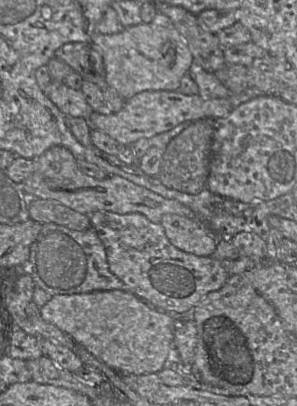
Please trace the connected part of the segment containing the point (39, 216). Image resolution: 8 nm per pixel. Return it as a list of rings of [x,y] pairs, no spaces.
[[[32,199],[29,203],[29,213],[31,219],[42,225],[55,223],[76,231],[86,231],[91,226],[89,216],[50,199]]]

